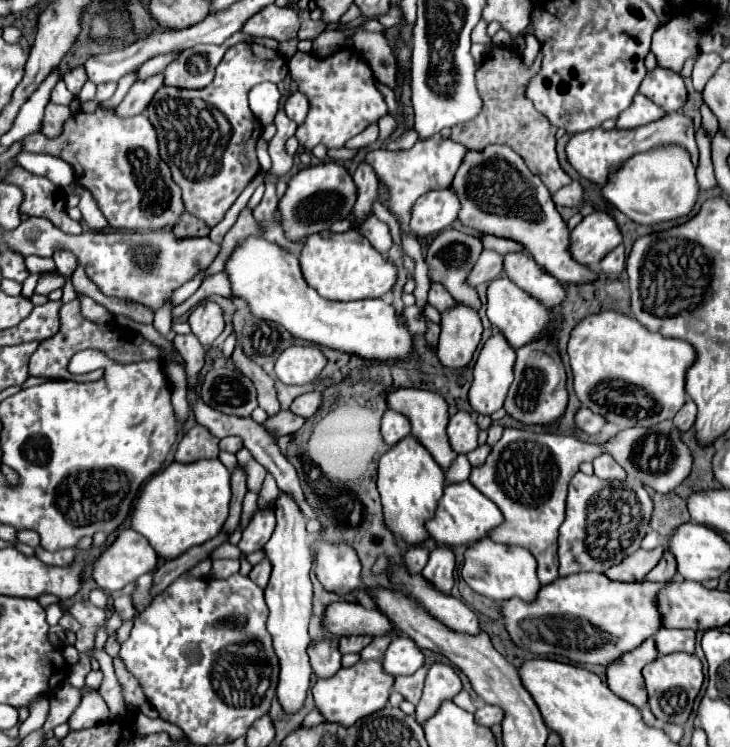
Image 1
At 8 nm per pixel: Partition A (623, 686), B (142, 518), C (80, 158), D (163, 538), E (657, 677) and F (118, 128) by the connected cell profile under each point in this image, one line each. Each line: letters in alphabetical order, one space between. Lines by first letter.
A
B D
C F
E

